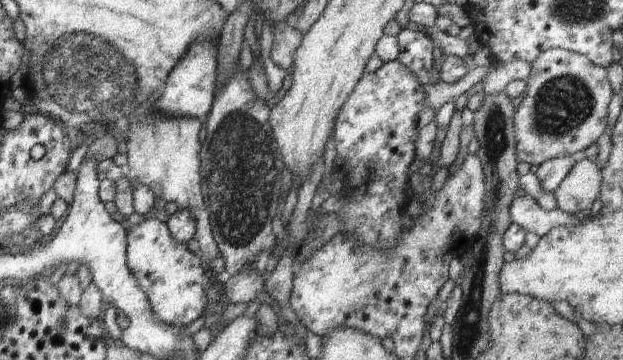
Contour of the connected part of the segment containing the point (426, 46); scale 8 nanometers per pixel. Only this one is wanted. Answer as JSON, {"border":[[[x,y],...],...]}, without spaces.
{"border":[[[404,28],[396,38],[399,47],[398,62],[408,66],[416,74],[420,84],[440,81],[440,64],[432,56],[434,46],[429,36],[422,30]]]}

